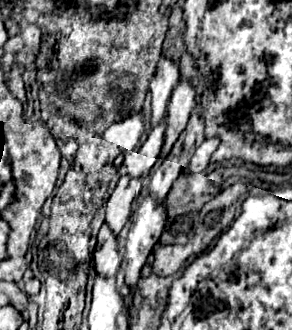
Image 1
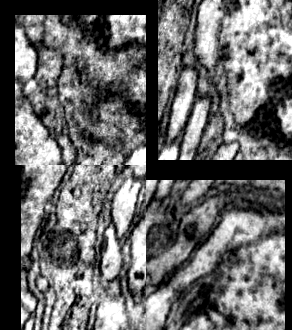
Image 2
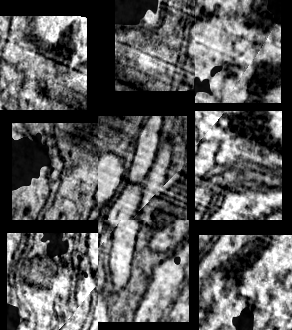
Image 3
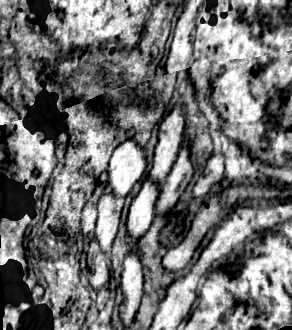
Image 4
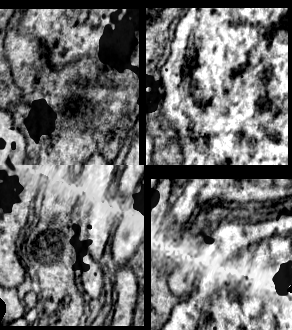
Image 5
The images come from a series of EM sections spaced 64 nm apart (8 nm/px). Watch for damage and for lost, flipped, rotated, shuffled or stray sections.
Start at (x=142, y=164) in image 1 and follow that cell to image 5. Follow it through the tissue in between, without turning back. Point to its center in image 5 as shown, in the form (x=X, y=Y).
(x=100, y=165)

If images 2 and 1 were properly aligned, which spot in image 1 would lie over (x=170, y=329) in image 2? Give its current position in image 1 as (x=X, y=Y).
(x=190, y=319)

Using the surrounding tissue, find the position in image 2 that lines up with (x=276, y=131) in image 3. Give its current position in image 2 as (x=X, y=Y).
(x=289, y=136)

